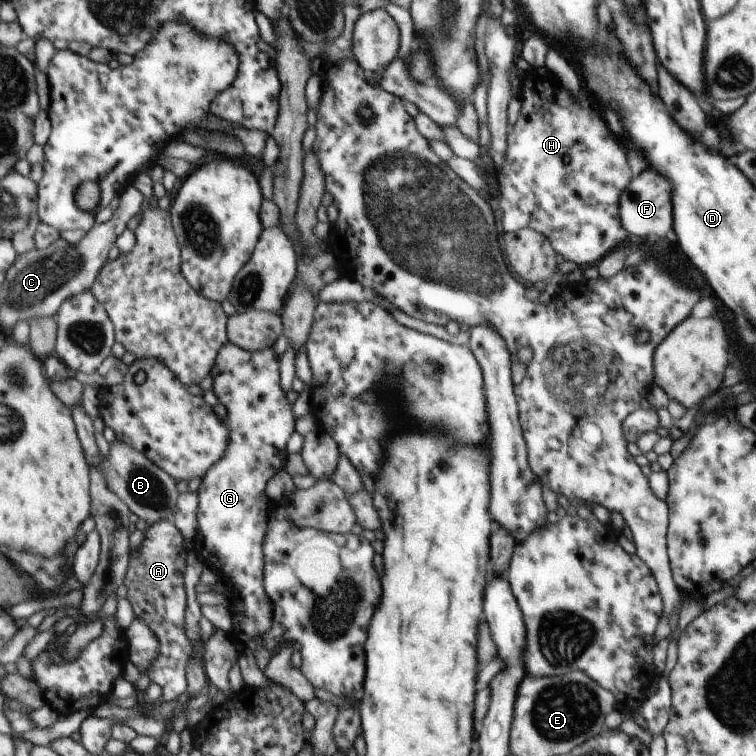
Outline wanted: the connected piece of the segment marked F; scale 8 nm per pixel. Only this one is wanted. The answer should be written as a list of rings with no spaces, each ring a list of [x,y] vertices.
[[[645,170],[645,174],[639,174],[629,182],[628,187],[620,195],[619,218],[621,226],[629,234],[645,240],[647,238],[663,238],[671,232],[671,202],[669,202],[669,182],[661,178],[655,170]]]

